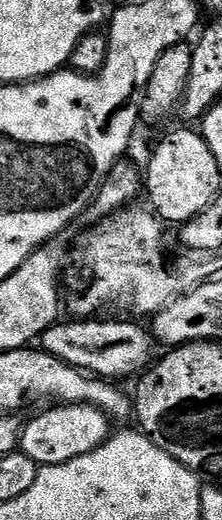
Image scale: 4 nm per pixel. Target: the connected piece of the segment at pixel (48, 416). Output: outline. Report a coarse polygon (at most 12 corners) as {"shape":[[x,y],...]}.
{"shape":[[57,403],[22,424],[19,451],[38,467],[104,445],[111,418]]}

